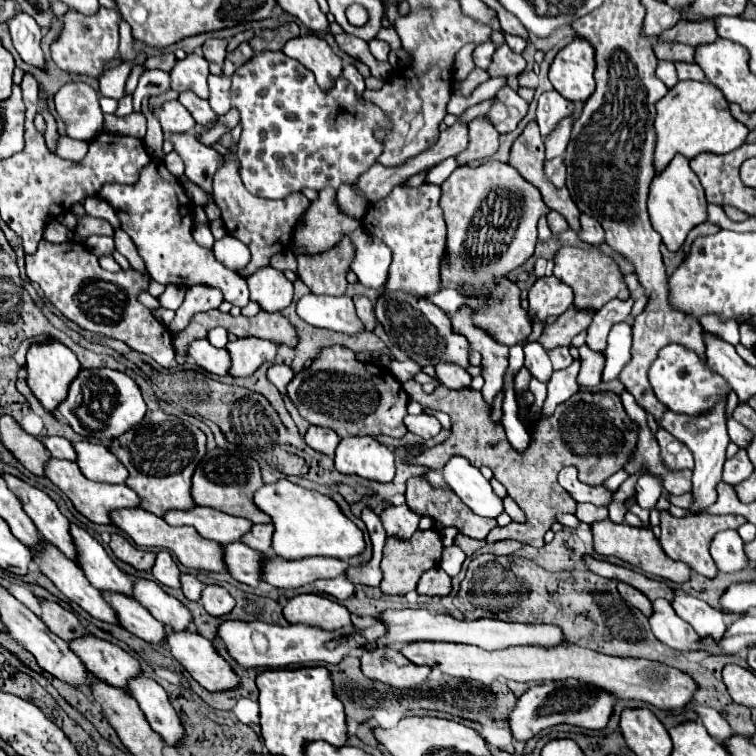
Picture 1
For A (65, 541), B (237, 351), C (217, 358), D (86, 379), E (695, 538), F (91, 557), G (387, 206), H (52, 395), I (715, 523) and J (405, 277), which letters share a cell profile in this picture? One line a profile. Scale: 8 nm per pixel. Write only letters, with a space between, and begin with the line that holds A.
A
B
C
D
E I
F
G J
H

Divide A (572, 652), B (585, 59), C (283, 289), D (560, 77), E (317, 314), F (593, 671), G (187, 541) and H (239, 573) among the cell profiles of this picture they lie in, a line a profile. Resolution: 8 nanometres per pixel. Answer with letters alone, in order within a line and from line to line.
A F
B D
C
E
G
H

